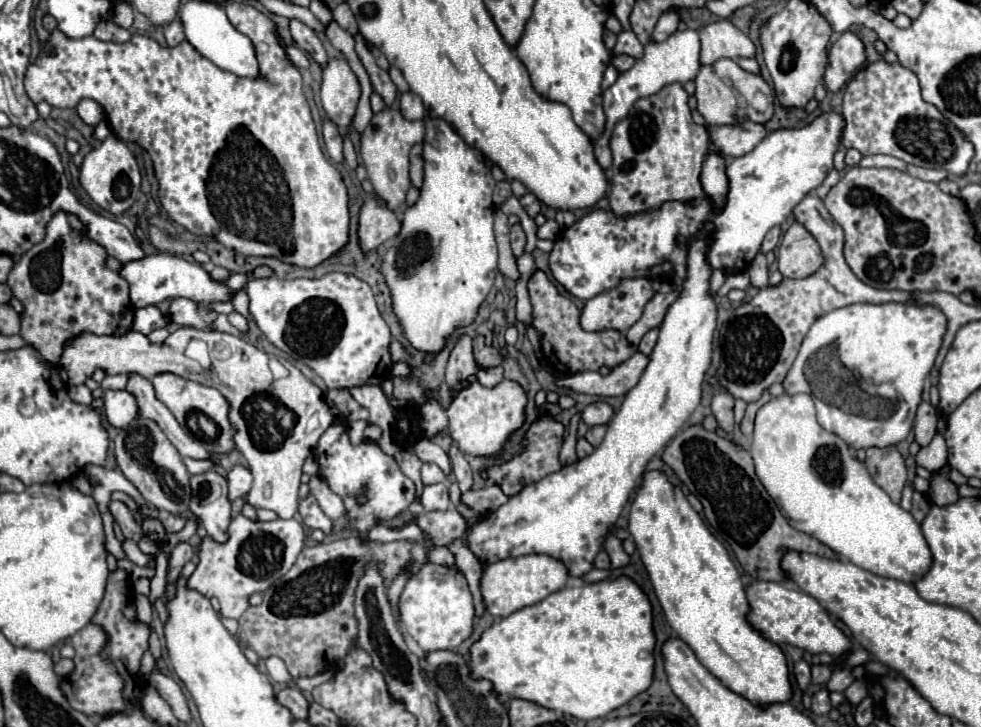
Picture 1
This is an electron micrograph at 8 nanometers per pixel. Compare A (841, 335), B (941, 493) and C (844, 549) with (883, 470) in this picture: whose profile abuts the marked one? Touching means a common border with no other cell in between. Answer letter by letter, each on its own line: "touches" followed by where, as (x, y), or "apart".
A: touches (882, 448)
B: apart
C: touches (879, 485)

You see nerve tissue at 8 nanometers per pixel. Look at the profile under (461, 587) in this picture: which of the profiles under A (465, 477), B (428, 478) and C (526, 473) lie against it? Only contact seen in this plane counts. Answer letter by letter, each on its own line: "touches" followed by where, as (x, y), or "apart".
A: apart
B: apart
C: apart

